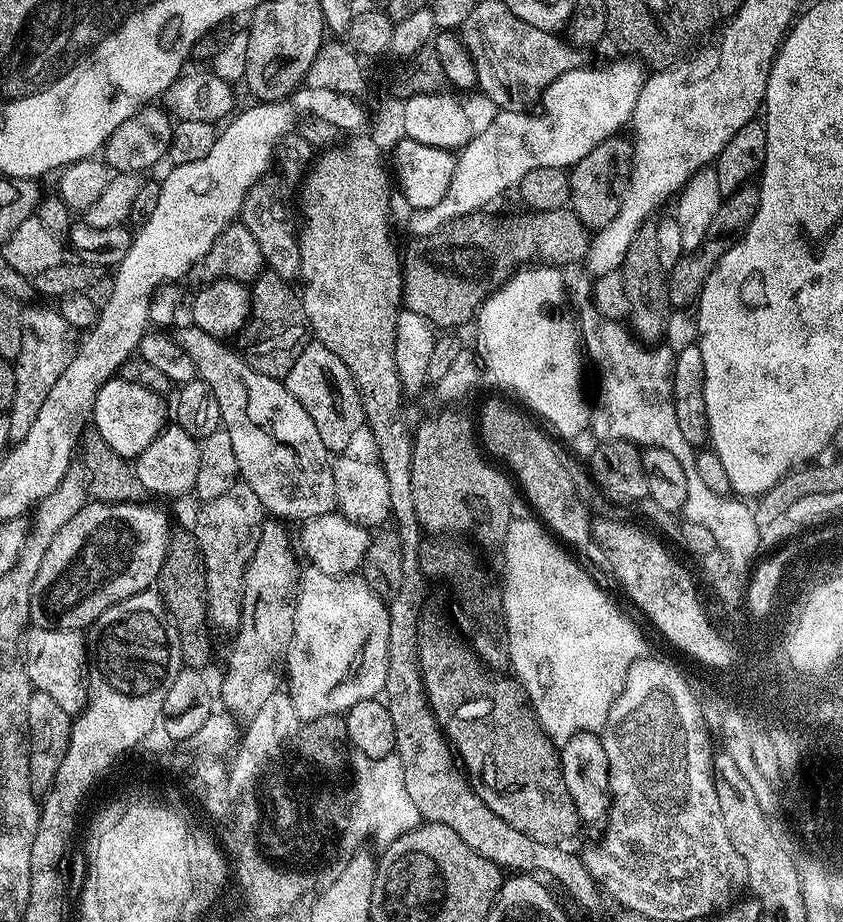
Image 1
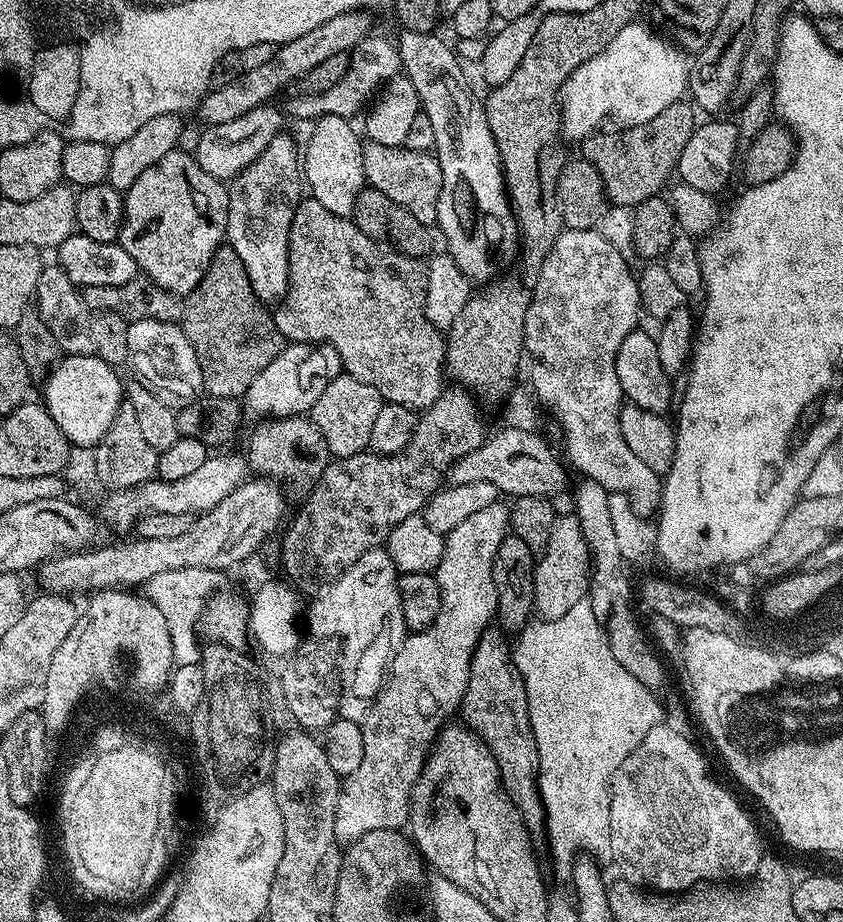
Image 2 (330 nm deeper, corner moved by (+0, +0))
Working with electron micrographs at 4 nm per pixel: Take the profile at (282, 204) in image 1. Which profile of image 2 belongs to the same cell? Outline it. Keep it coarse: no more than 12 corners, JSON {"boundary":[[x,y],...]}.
{"boundary":[[301,199],[285,341],[429,408],[445,333],[428,269]]}

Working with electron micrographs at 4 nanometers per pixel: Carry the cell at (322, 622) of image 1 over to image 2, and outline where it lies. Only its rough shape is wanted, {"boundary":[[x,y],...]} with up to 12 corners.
{"boundary":[[362,554],[307,605],[335,638],[347,715],[376,699],[404,641],[398,569]]}

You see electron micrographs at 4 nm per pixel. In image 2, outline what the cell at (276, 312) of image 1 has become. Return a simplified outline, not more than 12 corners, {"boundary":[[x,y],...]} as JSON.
{"boundary":[[225,242],[184,300],[209,397],[240,398],[282,337]]}

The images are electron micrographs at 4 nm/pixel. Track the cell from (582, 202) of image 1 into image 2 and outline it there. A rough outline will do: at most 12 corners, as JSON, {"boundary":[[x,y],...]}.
{"boundary":[[681,98],[582,156],[609,201],[635,209],[677,171],[697,123]]}

